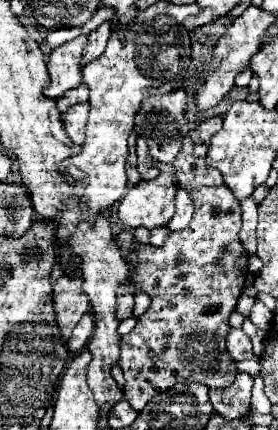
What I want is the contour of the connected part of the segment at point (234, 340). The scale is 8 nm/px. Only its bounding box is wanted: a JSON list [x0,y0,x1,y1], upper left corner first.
[228,328,254,362]

